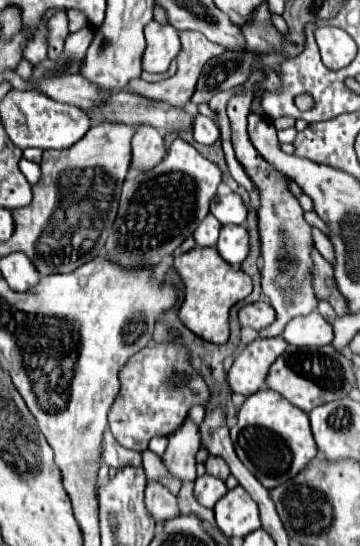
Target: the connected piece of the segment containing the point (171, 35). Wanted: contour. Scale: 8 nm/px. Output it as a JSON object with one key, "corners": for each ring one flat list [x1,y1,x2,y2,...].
{"corners":[[151,21,145,27,145,39,147,47,143,53,143,71,165,73,169,69,169,63,177,57,181,49,177,29]]}

